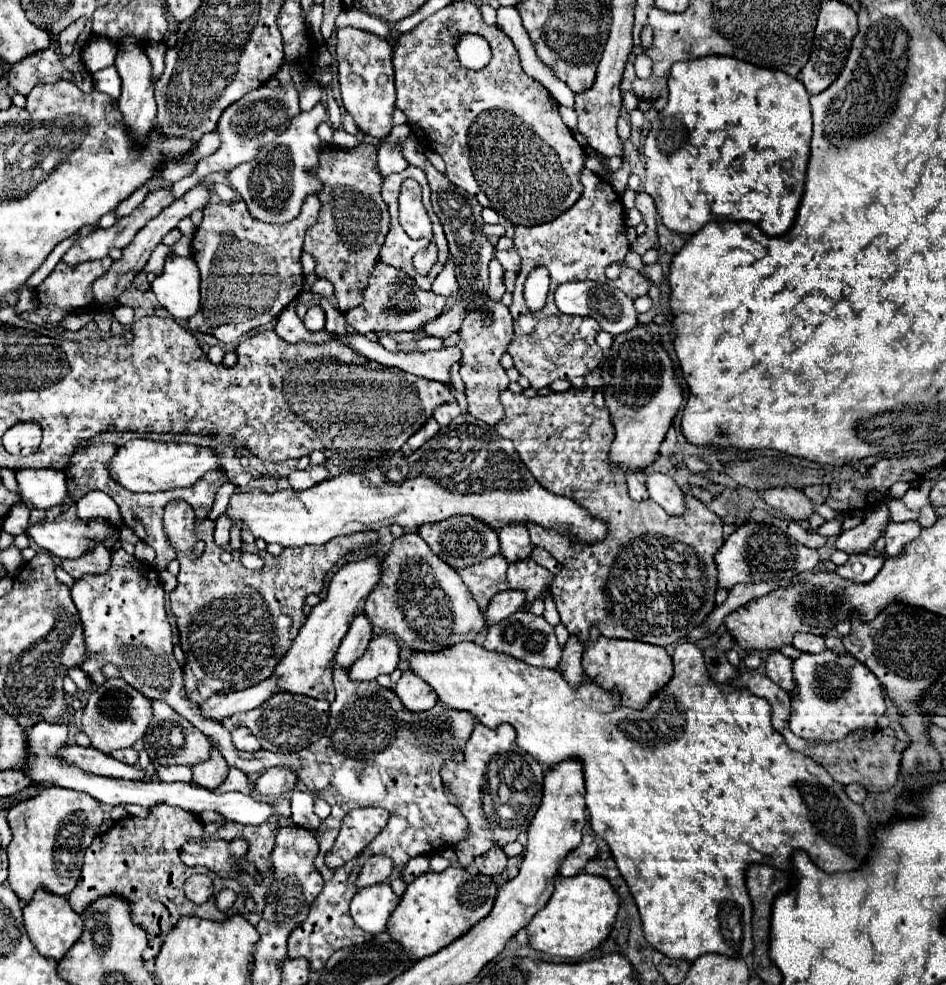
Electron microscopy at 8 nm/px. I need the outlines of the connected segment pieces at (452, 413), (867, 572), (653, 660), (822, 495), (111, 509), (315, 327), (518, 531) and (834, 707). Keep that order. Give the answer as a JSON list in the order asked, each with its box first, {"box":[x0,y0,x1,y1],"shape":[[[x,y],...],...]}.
[{"box":[434,402,460,426],"shape":[[[450,402],[450,404],[442,404],[434,410],[434,420],[440,424],[440,426],[448,426],[456,416],[460,416],[460,408],[456,402]]]},{"box":[836,554,886,584],"shape":[[[852,554],[846,564],[836,568],[836,574],[840,578],[846,578],[848,582],[856,584],[868,584],[882,568],[886,556],[870,556],[870,554]]]},{"box":[584,628,672,708],"shape":[[[590,628],[590,638],[584,646],[584,672],[588,678],[596,680],[602,688],[616,690],[622,694],[622,704],[630,708],[642,708],[672,678],[672,658],[662,646],[642,644],[638,640],[610,640],[598,632],[598,628]]]},{"box":[804,486,828,504],"shape":[[[806,486],[804,488],[804,494],[812,500],[812,502],[818,502],[822,504],[828,496],[828,486]]]},{"box":[76,490,122,526],"shape":[[[100,490],[88,492],[84,494],[78,502],[76,502],[76,512],[80,520],[98,520],[98,518],[106,518],[110,524],[118,526],[122,522],[120,512],[118,512],[118,504]]]},{"box":[304,306,326,332],"shape":[[[312,306],[308,308],[306,316],[304,316],[304,326],[310,330],[310,332],[318,332],[324,328],[324,322],[326,322],[326,316],[324,316],[324,310],[320,306]]]},{"box":[500,524,532,562],"shape":[[[506,524],[500,530],[500,552],[508,562],[516,562],[528,558],[532,552],[532,542],[524,524]]]},{"box":[790,650,886,742],"shape":[[[822,650],[818,654],[802,652],[798,658],[792,660],[792,674],[796,688],[792,692],[792,716],[790,716],[790,730],[814,742],[838,742],[844,740],[846,734],[860,730],[860,728],[876,728],[878,720],[886,714],[886,700],[880,688],[878,678],[860,664],[852,654],[834,654],[830,650]]]}]

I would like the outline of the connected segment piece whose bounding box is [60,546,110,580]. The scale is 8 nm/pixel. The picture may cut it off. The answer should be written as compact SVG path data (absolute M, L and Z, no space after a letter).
M94 546L92 552L78 560L62 560L60 564L76 580L84 574L104 574L110 568L110 550L106 546Z

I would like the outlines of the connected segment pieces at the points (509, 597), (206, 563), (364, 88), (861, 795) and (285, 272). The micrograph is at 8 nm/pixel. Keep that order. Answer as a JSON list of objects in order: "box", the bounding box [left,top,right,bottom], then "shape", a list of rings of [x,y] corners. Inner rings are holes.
[{"box":[486,590,526,624],"shape":[[[518,590],[500,592],[498,596],[494,596],[494,600],[486,608],[488,624],[496,624],[498,620],[504,620],[506,616],[514,614],[516,610],[520,610],[524,606],[524,602],[526,602],[524,592],[518,592]]]},{"box":[163,500,376,704],"shape":[[[172,500],[166,506],[163,515],[164,532],[170,544],[174,546],[176,560],[180,564],[178,574],[178,586],[174,592],[170,592],[170,610],[176,616],[178,632],[180,632],[180,646],[186,654],[186,666],[184,666],[184,686],[188,690],[188,698],[196,704],[202,704],[212,694],[228,694],[234,690],[250,688],[262,680],[266,680],[278,662],[284,658],[284,654],[290,650],[292,640],[296,638],[298,630],[304,624],[304,596],[318,594],[324,586],[324,578],[328,570],[348,552],[376,542],[376,532],[354,532],[350,536],[338,536],[322,546],[310,546],[310,548],[284,548],[280,556],[272,556],[266,550],[258,550],[244,544],[244,552],[254,552],[262,556],[264,566],[260,570],[248,570],[240,562],[240,552],[232,552],[232,562],[224,564],[220,560],[222,548],[218,548],[212,540],[214,524],[210,520],[204,520],[202,524],[195,523],[195,514],[192,507],[182,500]],[[198,540],[204,540],[206,550],[202,558],[192,556],[192,548]]]},{"box":[336,28,396,140],"shape":[[[338,28],[336,32],[336,54],[346,58],[350,64],[350,74],[340,82],[342,90],[342,102],[344,108],[354,116],[356,126],[382,140],[392,130],[392,112],[396,102],[396,90],[394,90],[394,66],[392,66],[392,46],[388,40],[378,38],[376,34],[362,32],[358,28]]]},{"box":[844,784,866,804],"shape":[[[848,784],[848,786],[844,788],[844,792],[846,792],[846,796],[848,796],[850,800],[854,800],[856,804],[862,804],[862,800],[866,798],[866,790],[864,790],[860,784]]]},{"box":[188,196,318,344],"shape":[[[308,196],[300,216],[286,224],[254,220],[244,200],[208,204],[192,240],[192,256],[202,276],[202,298],[198,314],[188,320],[188,328],[192,332],[212,334],[220,342],[230,344],[250,330],[272,322],[302,292],[304,274],[300,252],[304,234],[316,224],[318,212],[318,196]]]}]

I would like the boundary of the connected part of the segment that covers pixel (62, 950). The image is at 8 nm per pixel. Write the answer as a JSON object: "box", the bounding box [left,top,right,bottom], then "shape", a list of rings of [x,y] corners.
{"box":[22,888,82,960],"shape":[[[38,888],[32,900],[22,904],[22,912],[24,912],[26,932],[42,956],[62,960],[62,956],[70,950],[74,940],[78,940],[82,934],[82,916],[70,908],[68,898],[52,894],[46,888]]]}

